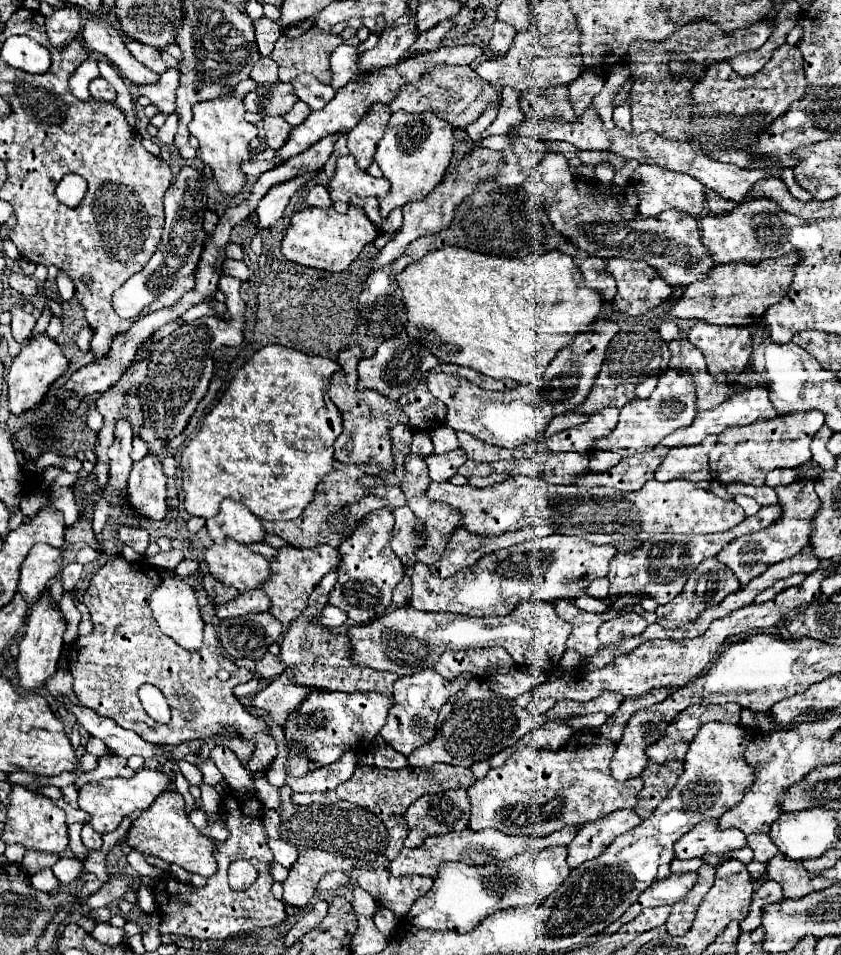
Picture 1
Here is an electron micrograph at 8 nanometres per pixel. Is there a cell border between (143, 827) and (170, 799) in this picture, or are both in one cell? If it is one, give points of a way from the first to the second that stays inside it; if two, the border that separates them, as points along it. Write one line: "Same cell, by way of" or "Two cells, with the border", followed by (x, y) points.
Same cell, by way of (145, 822)

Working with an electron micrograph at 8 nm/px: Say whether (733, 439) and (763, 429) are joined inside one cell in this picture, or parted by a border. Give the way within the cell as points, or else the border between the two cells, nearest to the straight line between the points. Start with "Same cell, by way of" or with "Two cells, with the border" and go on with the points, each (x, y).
Same cell, by way of (751, 436)

